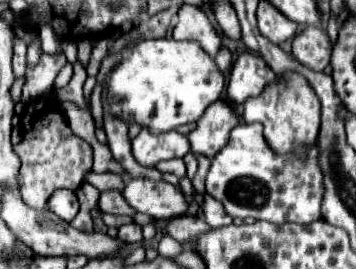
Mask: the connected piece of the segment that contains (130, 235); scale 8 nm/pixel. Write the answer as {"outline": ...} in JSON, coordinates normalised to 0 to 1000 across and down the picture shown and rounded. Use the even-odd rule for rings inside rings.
{"outline":[[[357,829],[334,844],[334,888],[351,903],[396,903],[402,874],[396,874],[396,836],[385,829]]]}

